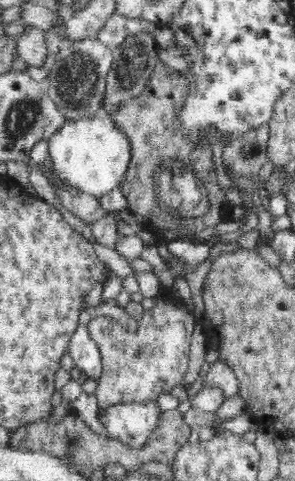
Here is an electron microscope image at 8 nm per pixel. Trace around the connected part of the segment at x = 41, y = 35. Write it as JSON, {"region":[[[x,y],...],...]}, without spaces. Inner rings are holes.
{"region":[[[27,25],[22,34],[16,36],[16,53],[28,66],[42,67],[47,58],[45,30]]]}

